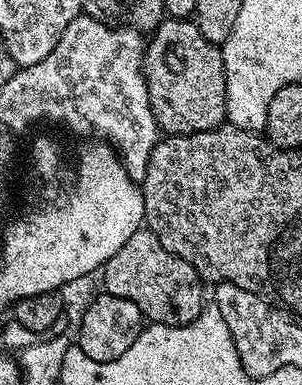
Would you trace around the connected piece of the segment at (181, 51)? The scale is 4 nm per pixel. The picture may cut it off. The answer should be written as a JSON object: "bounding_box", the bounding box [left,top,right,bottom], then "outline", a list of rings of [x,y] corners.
{"bounding_box":[144,18,226,136],"outline":[[[166,18],[151,33],[144,50],[144,81],[150,98],[152,113],[157,129],[169,136],[185,136],[202,130],[214,130],[225,123],[226,110],[226,70],[224,53],[198,30],[198,26],[188,18]]]}

